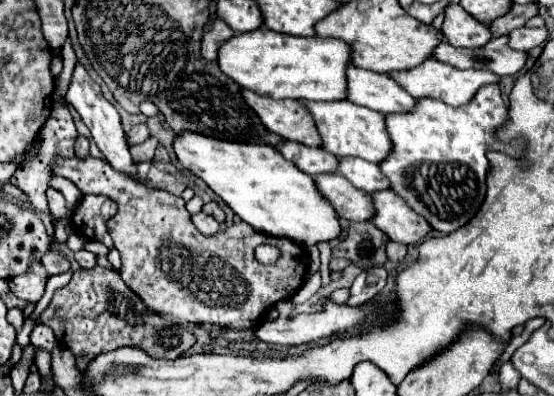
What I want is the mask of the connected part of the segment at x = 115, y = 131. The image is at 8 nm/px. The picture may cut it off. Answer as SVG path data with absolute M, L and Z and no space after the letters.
M76 66L74 68L74 74L72 74L72 82L70 82L70 90L66 94L66 102L72 104L76 108L76 112L82 116L84 124L90 128L90 134L98 146L98 150L104 154L106 162L116 170L116 172L122 172L130 178L136 178L138 170L136 170L136 162L132 160L132 154L130 154L130 146L128 146L128 140L126 140L126 132L122 130L122 124L120 124L120 116L118 116L118 110L102 96L102 90L96 82L92 82L92 78L88 76L88 72L84 70L84 66Z

